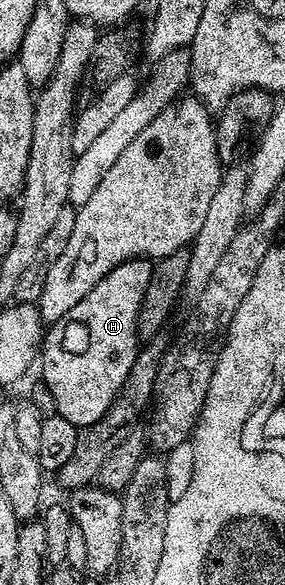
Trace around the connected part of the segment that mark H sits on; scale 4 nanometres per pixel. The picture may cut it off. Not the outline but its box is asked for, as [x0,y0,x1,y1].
[40,258,154,428]

